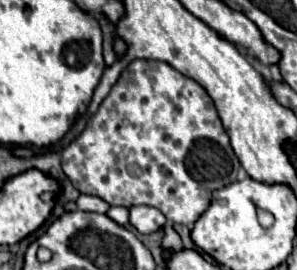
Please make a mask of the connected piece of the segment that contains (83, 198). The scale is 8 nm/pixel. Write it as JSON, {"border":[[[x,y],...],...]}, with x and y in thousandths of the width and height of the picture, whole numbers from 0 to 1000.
{"border":[[[269,722],[263,744],[256,744],[256,759],[276,781],[323,781],[323,789],[357,789],[370,774],[370,759],[350,737],[310,730],[310,722]]]}

